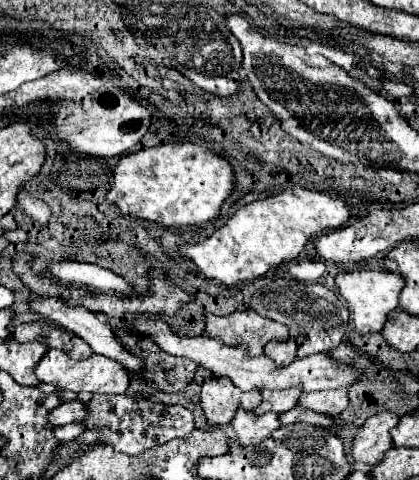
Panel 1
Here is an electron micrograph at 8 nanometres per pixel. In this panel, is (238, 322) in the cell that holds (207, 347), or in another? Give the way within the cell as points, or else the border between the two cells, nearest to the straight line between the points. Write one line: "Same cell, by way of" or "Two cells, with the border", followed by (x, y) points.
Two cells, with the border (204, 334), (217, 337), (217, 339), (223, 340), (226, 344), (245, 344), (250, 356), (259, 356), (264, 353)

